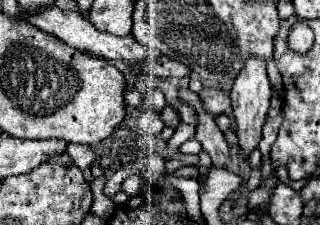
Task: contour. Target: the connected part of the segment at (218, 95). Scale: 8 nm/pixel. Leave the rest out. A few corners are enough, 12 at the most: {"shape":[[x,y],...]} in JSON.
{"shape":[[204,87],[198,93],[204,111],[224,115],[230,111],[230,93]]}

